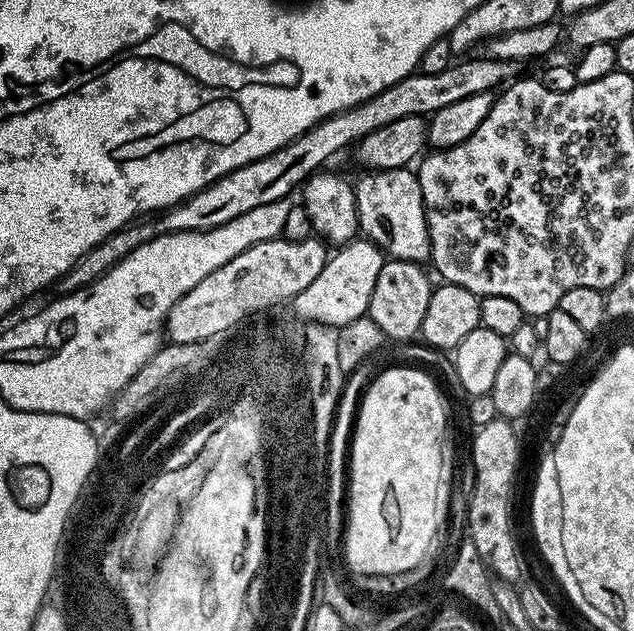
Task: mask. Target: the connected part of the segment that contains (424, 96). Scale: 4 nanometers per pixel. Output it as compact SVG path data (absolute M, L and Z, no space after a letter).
M486 57L461 59L452 62L449 69L441 69L441 73L407 75L397 81L397 85L389 85L389 89L369 97L369 101L323 119L305 133L301 133L301 137L289 141L289 145L249 165L233 169L228 175L213 181L208 187L201 188L197 194L190 195L176 207L168 207L162 213L151 213L146 217L131 220L121 229L117 229L117 233L105 237L105 241L89 249L89 253L85 253L85 257L81 257L77 265L69 269L69 273L61 276L57 284L58 294L71 295L74 291L83 290L98 281L109 269L113 269L129 253L133 253L133 249L153 241L159 235L168 235L174 231L208 231L225 225L225 221L233 221L233 217L241 217L241 213L249 213L249 209L257 209L261 205L288 198L295 186L296 190L312 174L329 164L327 162L338 151L345 150L347 146L350 148L352 145L358 145L369 133L385 125L393 125L393 121L401 121L401 117L430 117L437 109L445 109L445 105L454 105L465 97L473 97L473 93L494 92L495 87L502 88L521 71L521 65L517 61L497 61Z

